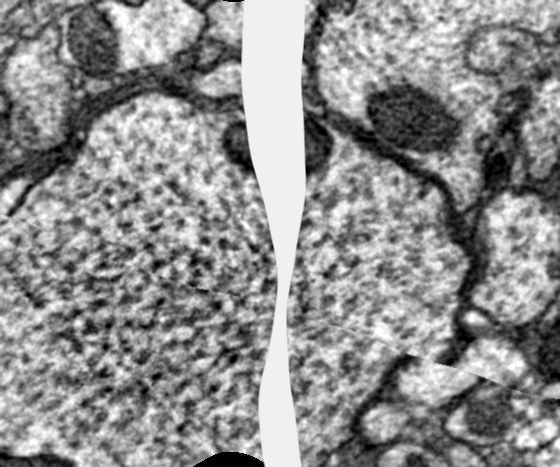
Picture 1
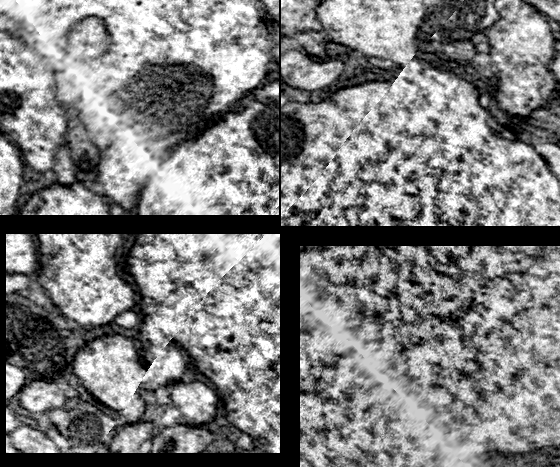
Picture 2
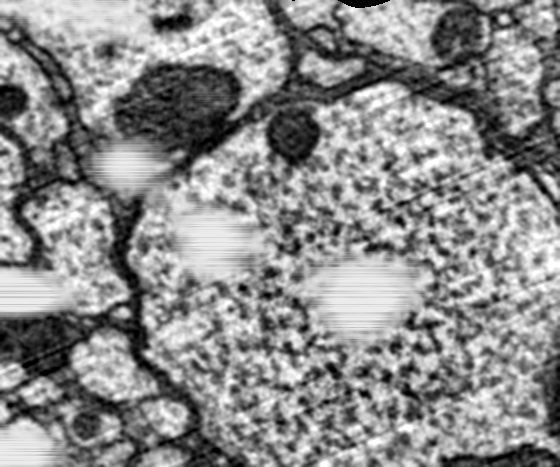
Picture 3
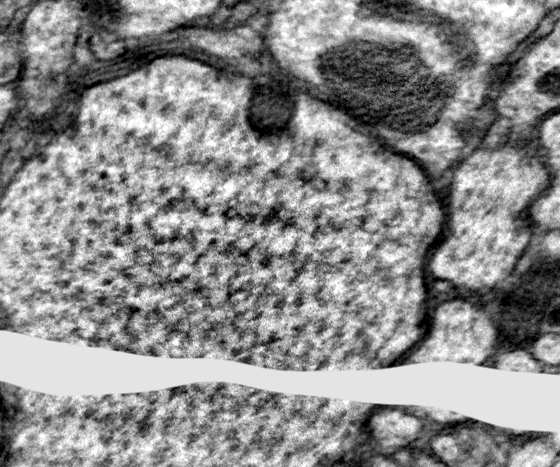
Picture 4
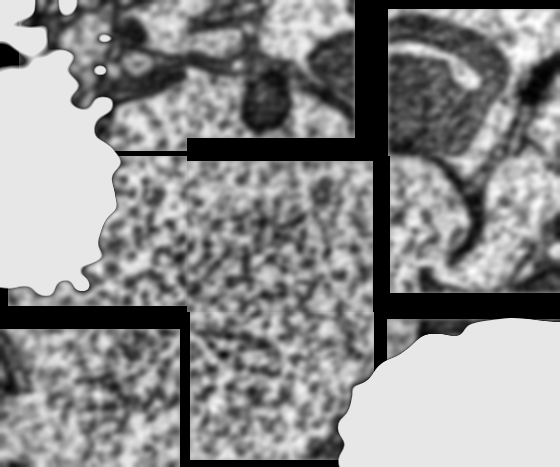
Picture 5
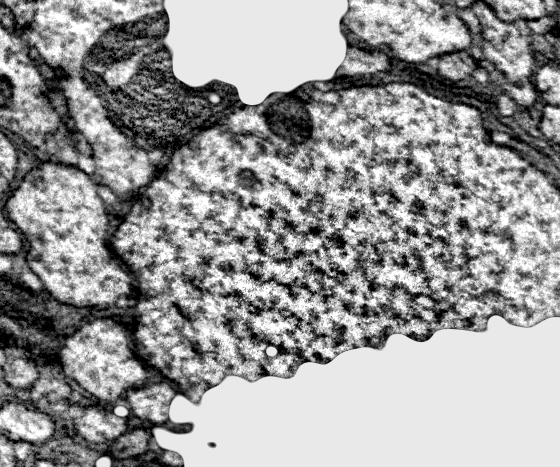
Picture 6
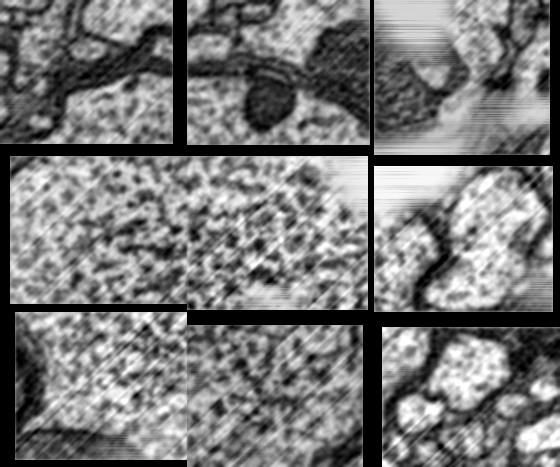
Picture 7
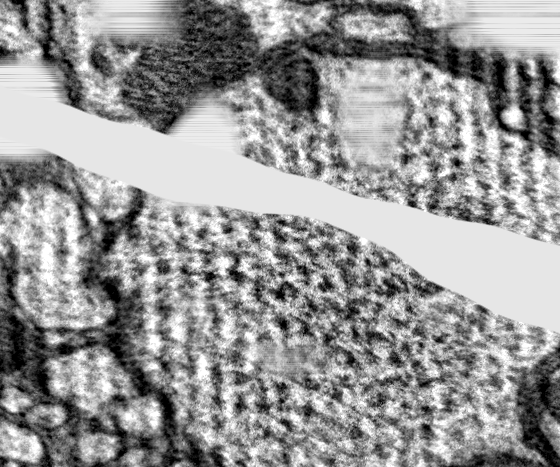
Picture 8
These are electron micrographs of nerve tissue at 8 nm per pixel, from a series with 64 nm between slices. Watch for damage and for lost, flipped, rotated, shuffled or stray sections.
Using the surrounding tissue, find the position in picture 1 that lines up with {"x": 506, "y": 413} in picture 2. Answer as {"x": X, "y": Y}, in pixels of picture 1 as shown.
{"x": 32, "y": 418}

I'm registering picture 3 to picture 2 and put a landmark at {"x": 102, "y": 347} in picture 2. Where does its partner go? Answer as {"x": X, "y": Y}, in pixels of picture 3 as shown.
{"x": 101, "y": 342}

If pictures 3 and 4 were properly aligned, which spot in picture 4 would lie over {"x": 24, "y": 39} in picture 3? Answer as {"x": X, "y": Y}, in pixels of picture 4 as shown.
{"x": 536, "y": 30}

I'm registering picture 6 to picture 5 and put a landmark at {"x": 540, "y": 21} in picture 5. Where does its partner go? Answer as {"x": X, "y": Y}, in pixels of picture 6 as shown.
{"x": 48, "y": 15}

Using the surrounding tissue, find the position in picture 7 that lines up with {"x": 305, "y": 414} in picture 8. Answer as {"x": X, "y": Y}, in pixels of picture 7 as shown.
{"x": 234, "y": 402}

